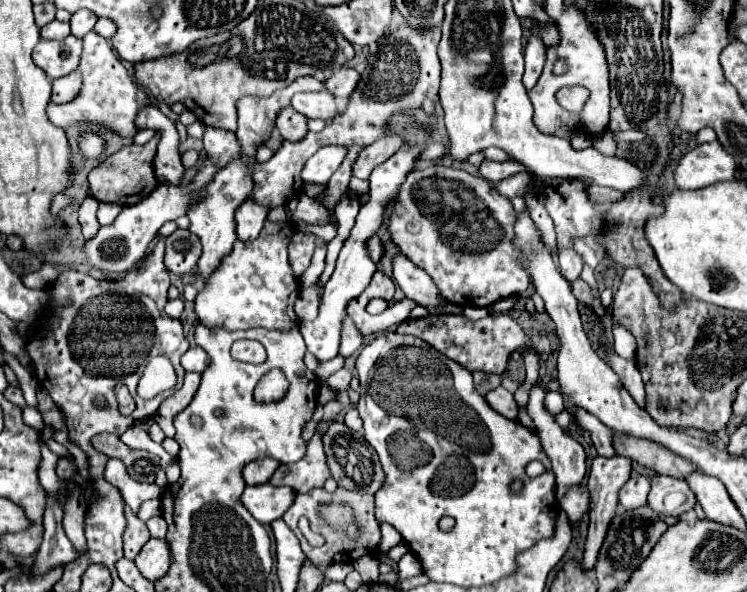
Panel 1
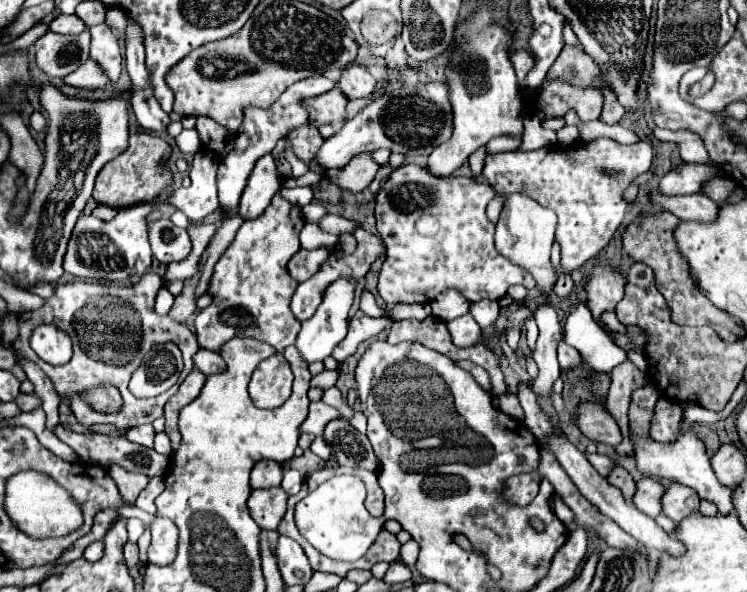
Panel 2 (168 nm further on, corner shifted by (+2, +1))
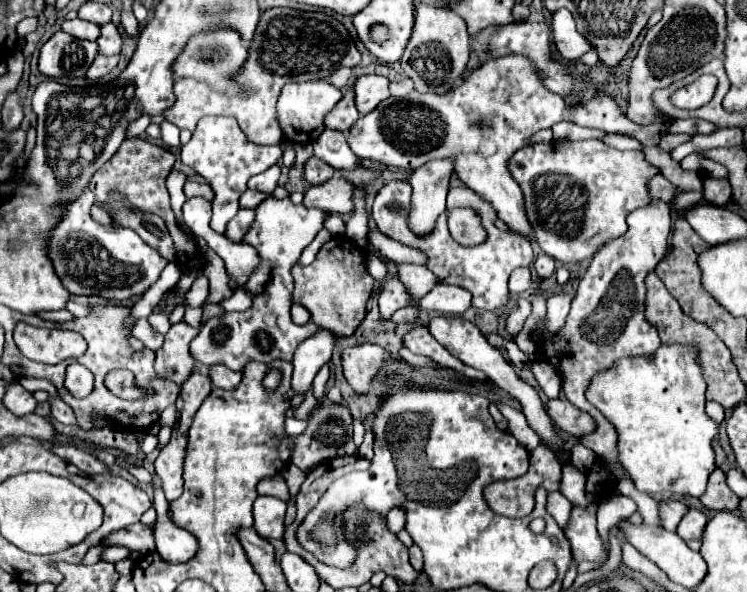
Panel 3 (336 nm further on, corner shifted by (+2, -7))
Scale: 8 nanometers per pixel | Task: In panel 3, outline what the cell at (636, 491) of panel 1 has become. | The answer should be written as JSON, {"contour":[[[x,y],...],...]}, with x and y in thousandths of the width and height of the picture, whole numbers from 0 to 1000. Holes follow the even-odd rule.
{"contour":[[[889,845],[889,848],[881,848],[881,861],[884,861],[884,878],[886,878],[889,892],[894,899],[905,899],[910,875],[916,875],[916,868],[924,858],[918,851],[913,851],[910,845]]]}

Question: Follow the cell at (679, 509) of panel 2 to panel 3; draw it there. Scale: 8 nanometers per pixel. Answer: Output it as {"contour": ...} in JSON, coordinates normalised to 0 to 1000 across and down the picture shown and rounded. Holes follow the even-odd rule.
{"contour":[[[924,858],[924,865],[913,875],[910,889],[908,889],[908,902],[916,912],[926,912],[926,909],[940,909],[942,902],[942,889],[948,885],[948,872],[932,858]]]}

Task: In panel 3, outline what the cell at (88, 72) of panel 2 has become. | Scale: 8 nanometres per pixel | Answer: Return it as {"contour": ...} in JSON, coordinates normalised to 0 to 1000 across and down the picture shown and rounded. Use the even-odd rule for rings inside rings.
{"contour":[[[131,91],[129,101],[123,105],[123,111],[118,115],[118,132],[134,132],[134,128],[145,125],[147,118],[153,118],[153,111],[158,108],[158,98],[161,98],[158,91],[153,91],[153,95]]]}

